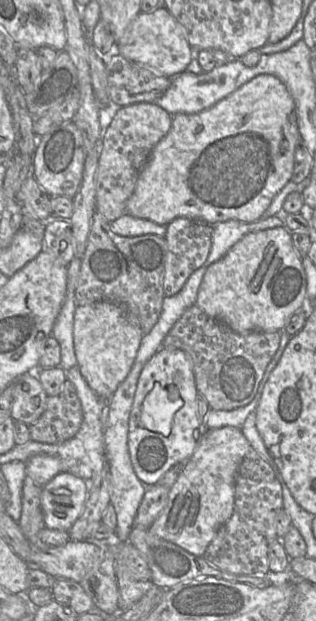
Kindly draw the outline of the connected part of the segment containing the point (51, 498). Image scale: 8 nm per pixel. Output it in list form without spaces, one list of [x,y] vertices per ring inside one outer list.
[[[60,472],[41,492],[41,510],[48,529],[68,531],[81,515],[88,497],[88,482]]]

